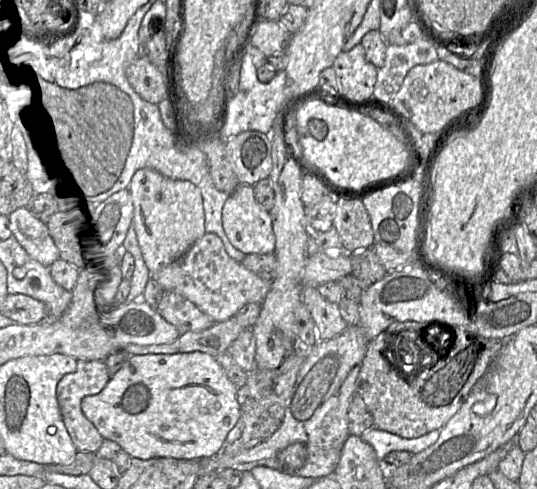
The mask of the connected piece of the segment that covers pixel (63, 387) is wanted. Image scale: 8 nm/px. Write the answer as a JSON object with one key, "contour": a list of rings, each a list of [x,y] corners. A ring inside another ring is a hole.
{"contour":[[[77,360],[77,370],[74,373],[64,375],[57,385],[56,396],[63,422],[78,452],[96,453],[102,444],[103,437],[94,424],[84,415],[81,409],[81,401],[86,396],[100,393],[110,378],[105,361]]]}

